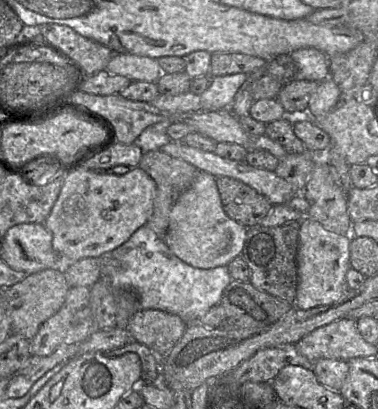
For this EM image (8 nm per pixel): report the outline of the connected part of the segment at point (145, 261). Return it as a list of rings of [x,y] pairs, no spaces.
[[[147,225],[137,229],[110,256],[119,261],[119,270],[98,281],[108,281],[115,288],[132,288],[140,298],[141,310],[166,311],[178,315],[186,324],[197,323],[217,305],[224,290],[233,281],[227,266],[201,269],[183,262]]]

